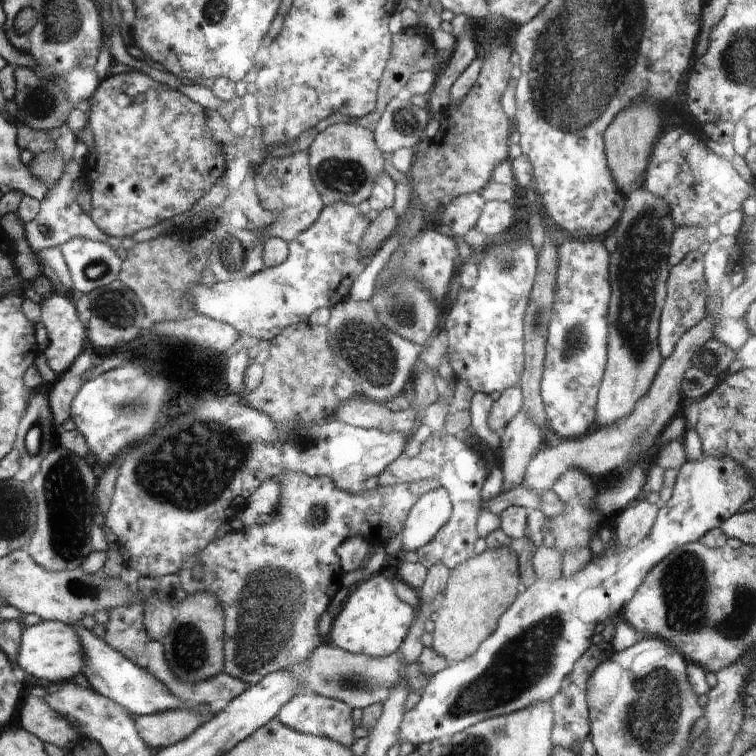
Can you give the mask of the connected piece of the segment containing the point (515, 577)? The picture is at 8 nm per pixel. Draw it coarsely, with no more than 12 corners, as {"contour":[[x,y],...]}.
{"contour":[[486,549],[451,570],[431,647],[470,658],[518,596],[518,555]]}

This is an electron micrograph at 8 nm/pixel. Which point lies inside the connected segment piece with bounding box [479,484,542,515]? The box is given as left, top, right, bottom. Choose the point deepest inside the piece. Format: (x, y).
(521, 496)

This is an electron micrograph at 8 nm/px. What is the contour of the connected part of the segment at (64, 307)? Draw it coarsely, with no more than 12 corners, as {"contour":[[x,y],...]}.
{"contour":[[41,302],[43,353],[62,375],[82,352],[86,332],[72,302]]}

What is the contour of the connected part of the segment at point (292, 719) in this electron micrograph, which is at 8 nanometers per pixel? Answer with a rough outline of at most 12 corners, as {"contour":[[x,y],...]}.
{"contour":[[299,694],[276,717],[296,732],[352,747],[341,700]]}

